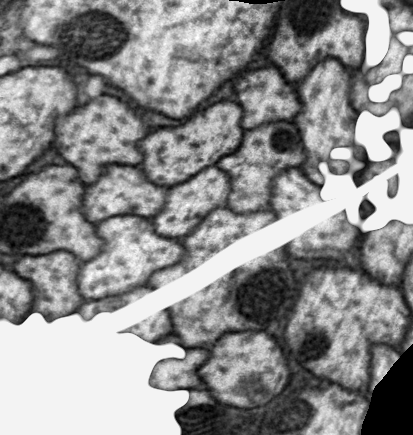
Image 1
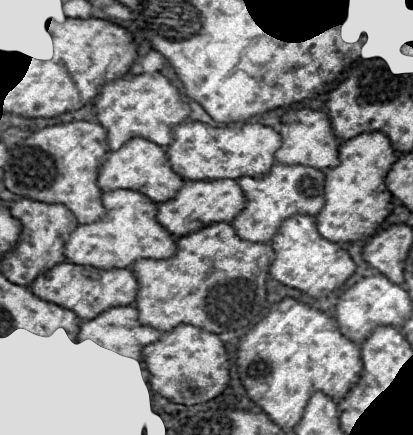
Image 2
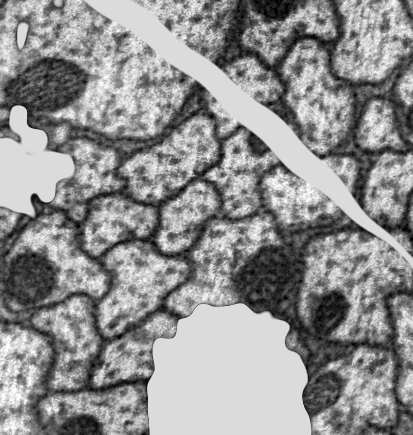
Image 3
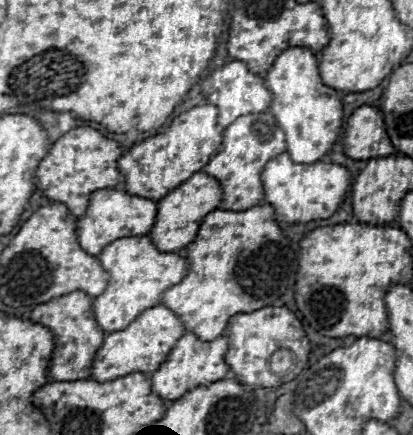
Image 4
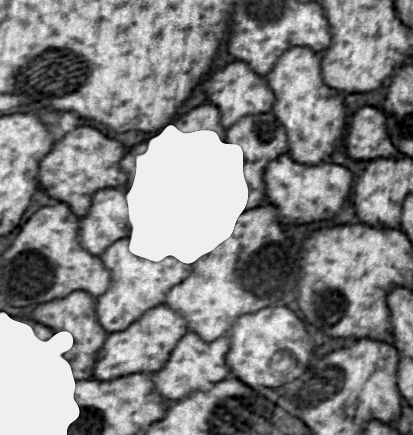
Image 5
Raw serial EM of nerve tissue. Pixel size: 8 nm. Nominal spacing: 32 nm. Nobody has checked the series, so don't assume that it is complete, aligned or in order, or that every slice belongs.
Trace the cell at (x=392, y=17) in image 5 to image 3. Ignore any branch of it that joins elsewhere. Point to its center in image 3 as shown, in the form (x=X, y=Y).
(x=378, y=36)

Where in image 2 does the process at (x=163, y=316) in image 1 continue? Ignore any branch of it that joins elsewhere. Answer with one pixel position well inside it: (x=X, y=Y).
(x=88, y=292)

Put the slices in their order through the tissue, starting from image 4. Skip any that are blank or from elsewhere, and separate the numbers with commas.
4, 5, 3, 1, 2

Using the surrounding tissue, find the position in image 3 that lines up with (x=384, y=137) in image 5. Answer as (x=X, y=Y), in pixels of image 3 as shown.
(x=391, y=127)

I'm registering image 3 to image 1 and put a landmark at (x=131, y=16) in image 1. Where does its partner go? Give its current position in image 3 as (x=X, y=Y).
(x=86, y=58)

